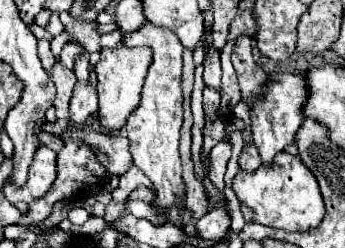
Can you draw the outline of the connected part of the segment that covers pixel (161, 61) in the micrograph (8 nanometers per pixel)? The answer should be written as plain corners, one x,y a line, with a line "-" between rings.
145,23
145,27
137,29
135,33
127,33
123,39
129,47
139,47
139,45
149,45
153,49
153,63
149,67
143,93
141,93
141,103
139,107
129,115
125,129
127,137
131,141
131,155
133,163
151,179
155,199
151,201
153,209
169,223
181,223
181,213
183,205
179,203
179,197
185,197
187,187
183,181
183,165
179,157
179,129
183,123
183,95
181,95
181,55
183,47
179,39
171,31
161,31
153,27
151,23

